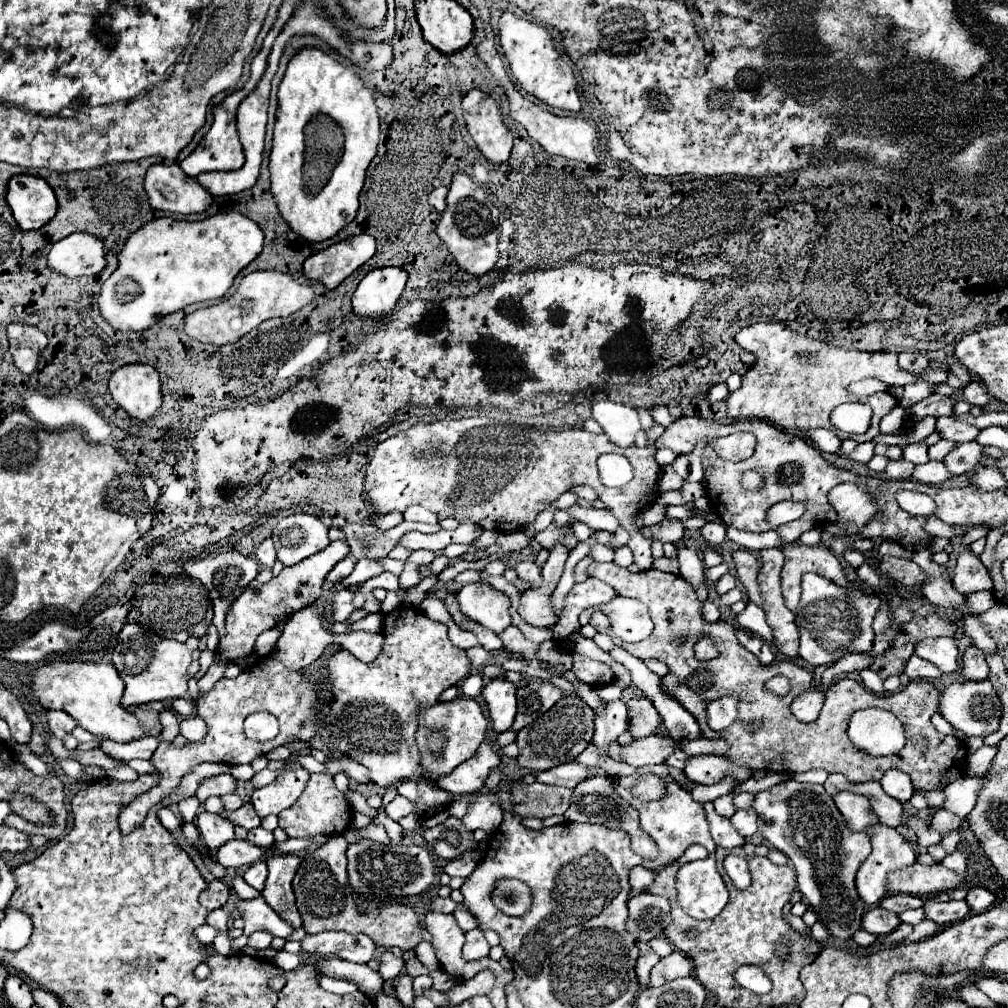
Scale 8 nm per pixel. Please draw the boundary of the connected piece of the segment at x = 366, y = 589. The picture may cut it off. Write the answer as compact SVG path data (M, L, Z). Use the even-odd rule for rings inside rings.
M383 572L371 580L367 580L361 588L361 592L367 596L369 602L373 602L373 596L371 596L371 590L373 588L385 588L385 590L393 590L393 592L403 592L399 590L399 582L397 582L397 576L393 576L391 572Z

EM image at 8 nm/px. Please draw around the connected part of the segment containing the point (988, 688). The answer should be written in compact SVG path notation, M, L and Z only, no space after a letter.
M983 680L983 682L953 682L941 694L939 712L943 714L943 718L955 730L963 732L967 738L969 736L985 738L985 736L999 730L1003 706L1001 706L1001 700L999 700L999 696L997 696L997 692L995 692L995 688L991 686L989 680Z

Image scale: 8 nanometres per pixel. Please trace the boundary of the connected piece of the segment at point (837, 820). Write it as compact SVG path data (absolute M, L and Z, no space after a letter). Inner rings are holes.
M795 780L759 792L753 810L765 820L763 838L769 846L791 860L803 900L817 912L821 922L829 926L829 932L835 938L851 938L861 928L865 910L865 902L855 888L855 874L861 862L871 854L873 826L851 832L843 814L821 784L801 784Z

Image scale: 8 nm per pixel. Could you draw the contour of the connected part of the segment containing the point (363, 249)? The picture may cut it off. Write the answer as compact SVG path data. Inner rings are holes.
M357 234L329 248L311 254L305 264L305 276L321 280L327 288L337 288L349 274L365 264L375 254L375 238L369 234Z

